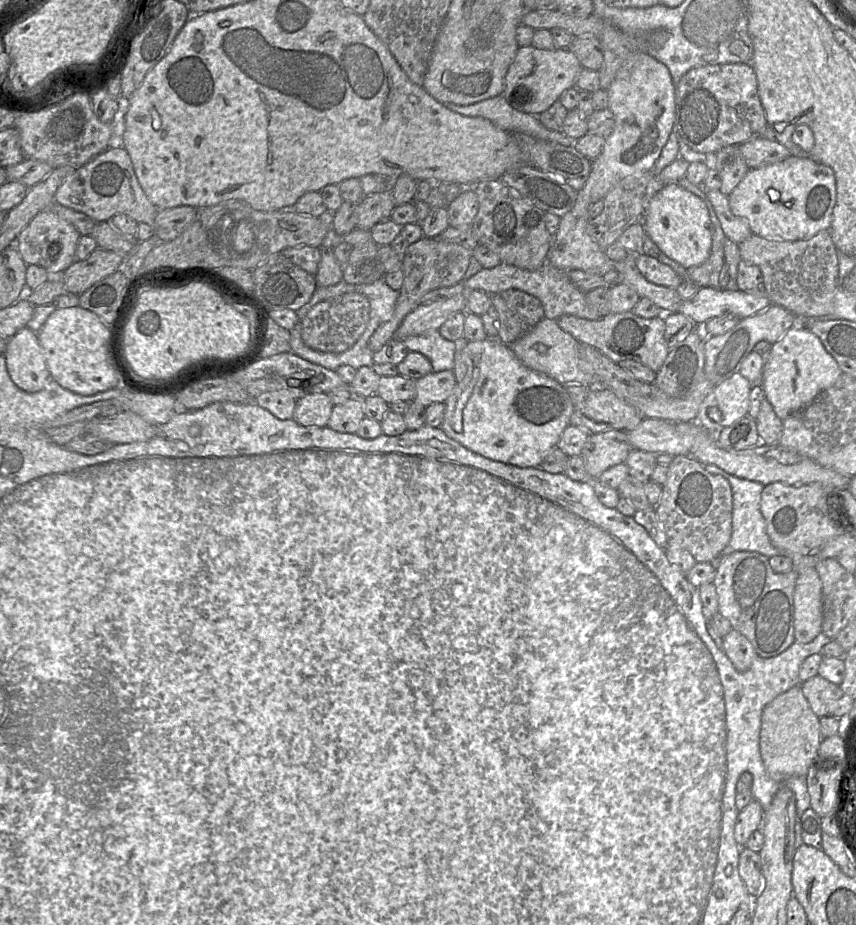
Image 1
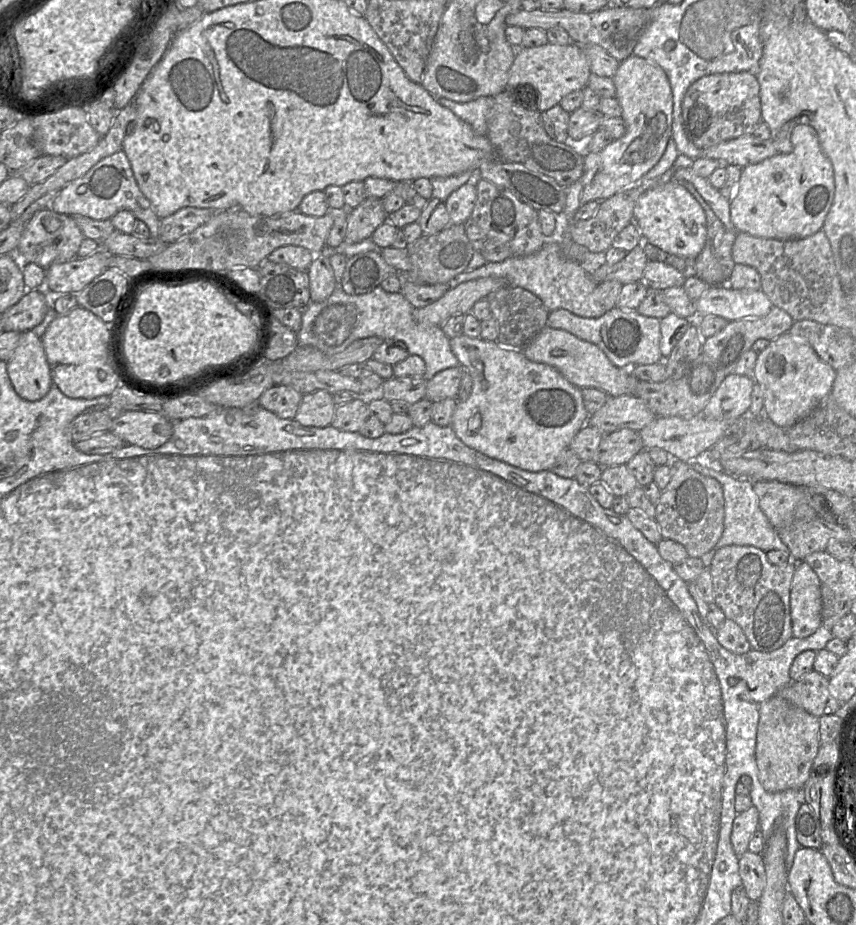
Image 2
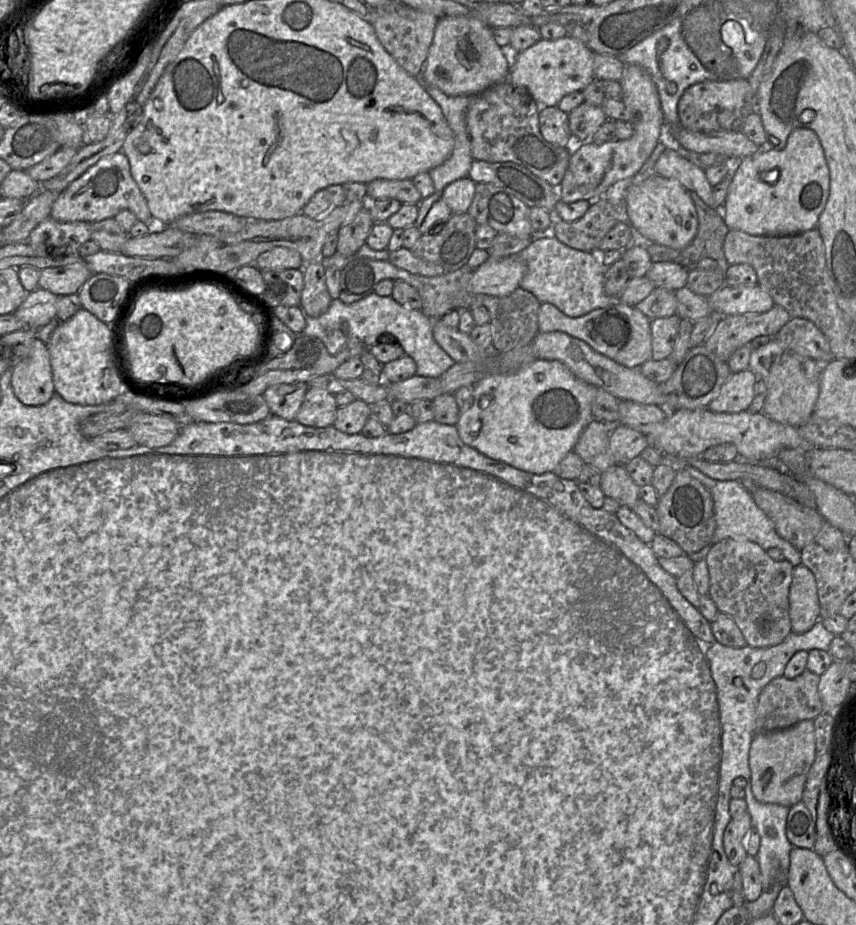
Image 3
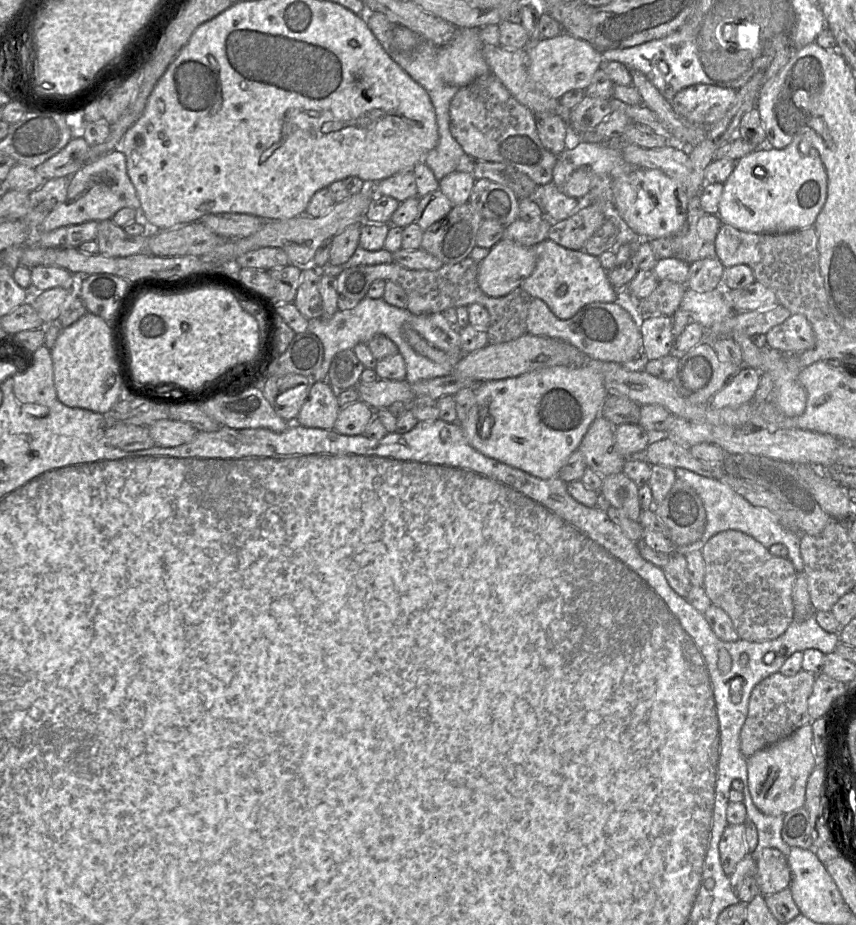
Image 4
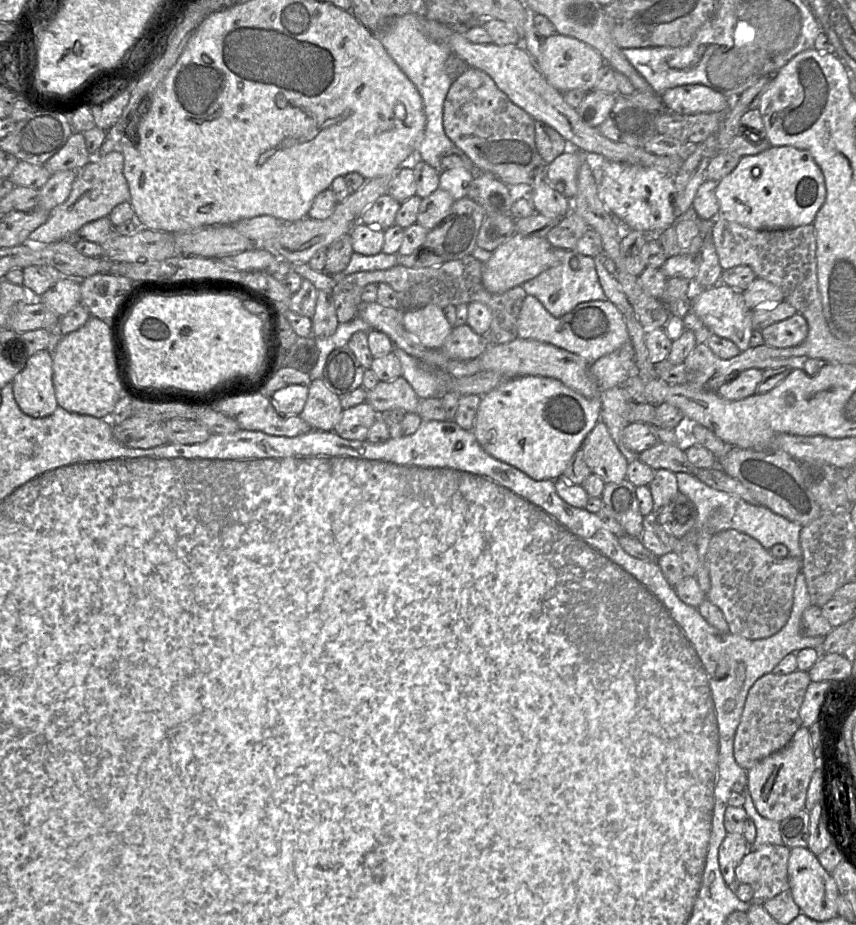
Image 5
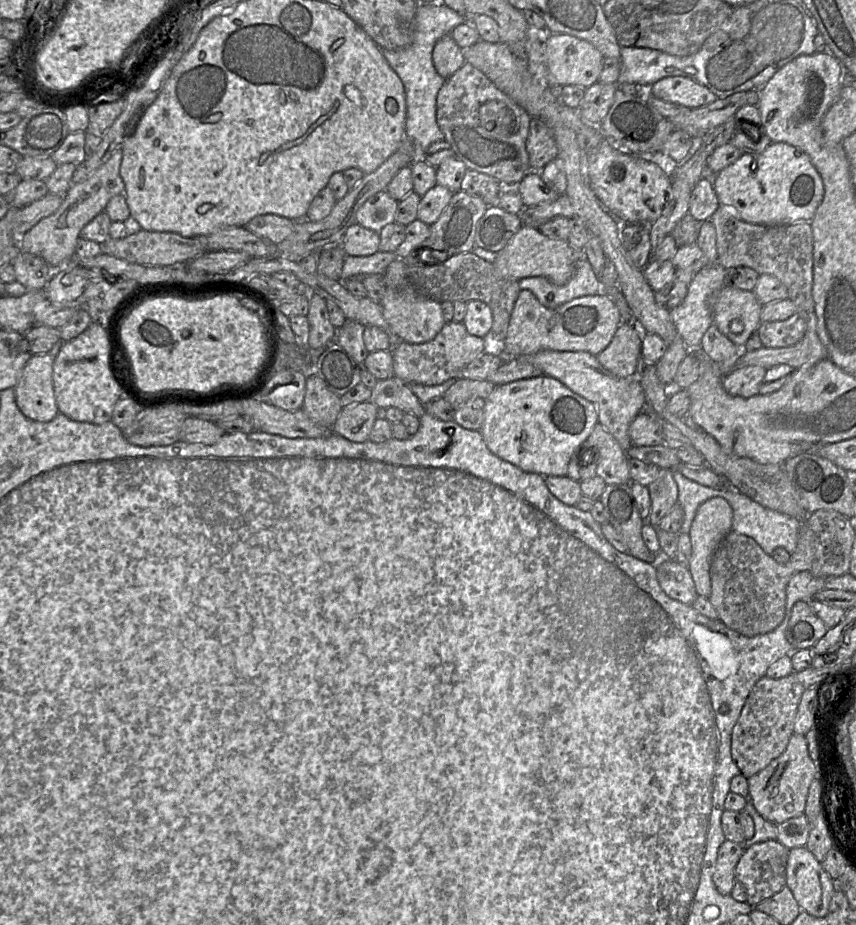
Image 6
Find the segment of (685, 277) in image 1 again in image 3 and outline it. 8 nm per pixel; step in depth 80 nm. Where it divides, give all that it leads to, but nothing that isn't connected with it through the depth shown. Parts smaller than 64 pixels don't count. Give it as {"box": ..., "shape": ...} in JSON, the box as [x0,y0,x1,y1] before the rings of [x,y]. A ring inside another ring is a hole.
{"box":[645,191,730,275],"shape":[[[689,191],[689,194],[694,202],[698,219],[698,228],[693,240],[681,249],[674,249],[668,246],[646,241],[645,248],[650,255],[652,262],[673,262],[683,266],[687,270],[696,268],[706,270],[720,269],[724,275],[730,264],[725,258],[723,243],[730,229],[721,217],[721,210],[709,207],[695,191]]]}

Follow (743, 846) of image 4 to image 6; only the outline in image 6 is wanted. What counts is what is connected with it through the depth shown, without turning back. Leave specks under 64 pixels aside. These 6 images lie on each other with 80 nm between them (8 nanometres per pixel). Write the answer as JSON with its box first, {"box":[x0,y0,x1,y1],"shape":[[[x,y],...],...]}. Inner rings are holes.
{"box":[713,840,744,894],"shape":[[[730,840],[721,845],[713,873],[713,882],[720,894],[731,894],[736,881],[735,868],[744,851],[743,844]]]}

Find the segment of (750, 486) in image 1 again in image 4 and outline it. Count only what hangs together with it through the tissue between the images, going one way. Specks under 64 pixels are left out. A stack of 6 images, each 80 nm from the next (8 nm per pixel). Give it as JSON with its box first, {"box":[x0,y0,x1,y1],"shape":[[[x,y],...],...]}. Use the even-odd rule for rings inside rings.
{"box":[674,468,803,572],"shape":[[[684,468],[674,469],[678,479],[692,487],[701,498],[706,511],[706,527],[702,537],[689,545],[679,546],[676,552],[684,555],[697,550],[702,550],[707,541],[715,534],[725,530],[738,530],[750,535],[769,549],[774,544],[784,544],[788,549],[788,558],[795,570],[803,572],[803,559],[800,552],[801,534],[785,528],[779,519],[765,507],[757,507],[750,504],[744,497],[734,491],[729,485],[722,483],[719,479],[712,479]]]}

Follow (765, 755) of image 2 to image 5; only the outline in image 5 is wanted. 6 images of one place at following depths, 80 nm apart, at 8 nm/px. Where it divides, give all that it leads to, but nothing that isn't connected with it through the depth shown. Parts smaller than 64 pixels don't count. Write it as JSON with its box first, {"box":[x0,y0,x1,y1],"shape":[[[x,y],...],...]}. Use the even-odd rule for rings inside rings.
{"box":[747,726,816,822],"shape":[[[802,726],[784,749],[747,771],[749,791],[758,813],[764,818],[781,822],[804,809],[808,787],[816,769],[809,728]]]}

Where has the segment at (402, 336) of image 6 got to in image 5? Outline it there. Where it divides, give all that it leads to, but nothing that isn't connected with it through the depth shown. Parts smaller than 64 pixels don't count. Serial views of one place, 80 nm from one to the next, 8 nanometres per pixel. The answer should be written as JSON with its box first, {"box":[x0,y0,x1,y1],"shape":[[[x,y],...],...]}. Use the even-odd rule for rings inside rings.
{"box":[403,304,453,349],"shape":[[[433,304],[403,310],[403,325],[421,345],[431,349],[441,348],[453,328],[443,309]]]}

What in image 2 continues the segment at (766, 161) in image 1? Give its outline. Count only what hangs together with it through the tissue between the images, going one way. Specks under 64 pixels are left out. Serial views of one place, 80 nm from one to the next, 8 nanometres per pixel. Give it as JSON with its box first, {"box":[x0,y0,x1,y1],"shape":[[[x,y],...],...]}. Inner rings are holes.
{"box":[701,134,779,168],"shape":[[[743,134],[701,150],[703,157],[718,160],[721,164],[733,164],[742,168],[779,153],[771,140],[763,140],[752,134]]]}

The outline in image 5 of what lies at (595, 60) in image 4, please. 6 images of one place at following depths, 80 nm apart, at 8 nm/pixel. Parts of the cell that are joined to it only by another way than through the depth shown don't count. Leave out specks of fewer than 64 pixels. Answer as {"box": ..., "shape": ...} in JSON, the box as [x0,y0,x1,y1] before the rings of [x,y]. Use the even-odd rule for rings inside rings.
{"box":[536,33,605,93],"shape":[[[555,33],[543,39],[541,53],[536,65],[546,81],[564,93],[572,89],[583,91],[594,89],[597,73],[605,63],[602,55],[589,44],[571,36]]]}

